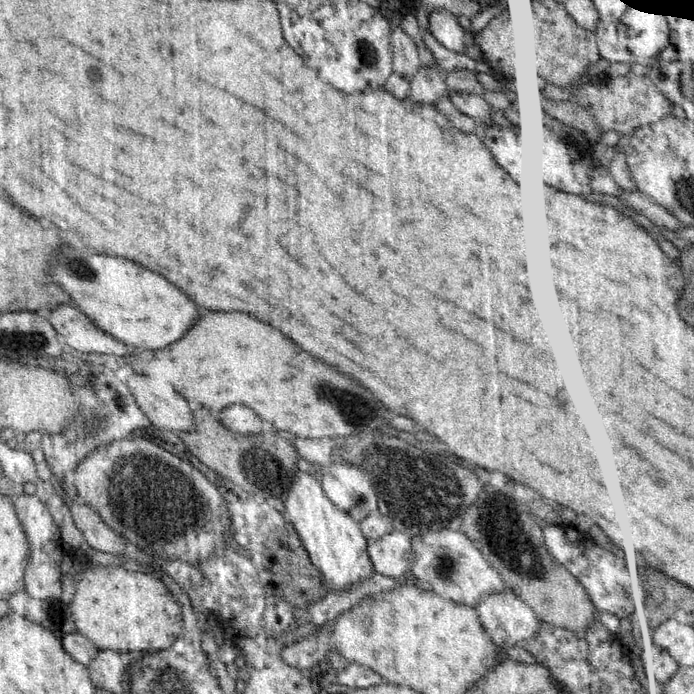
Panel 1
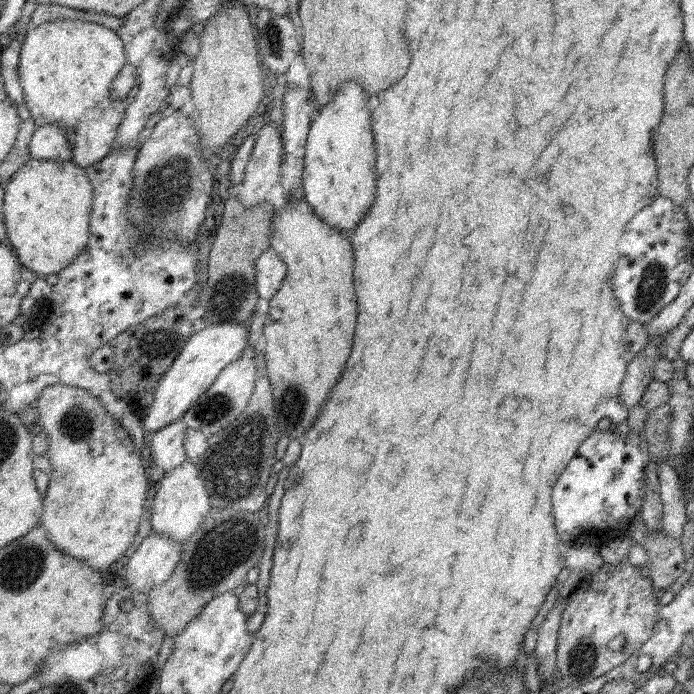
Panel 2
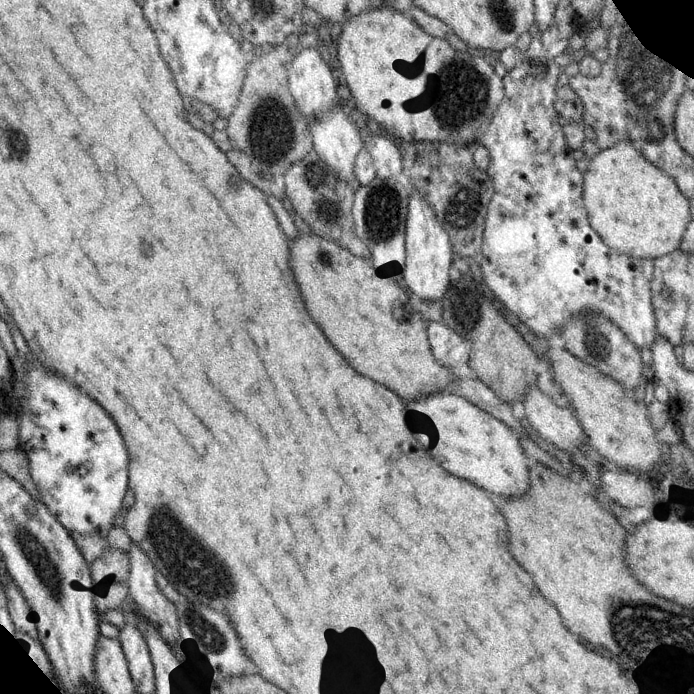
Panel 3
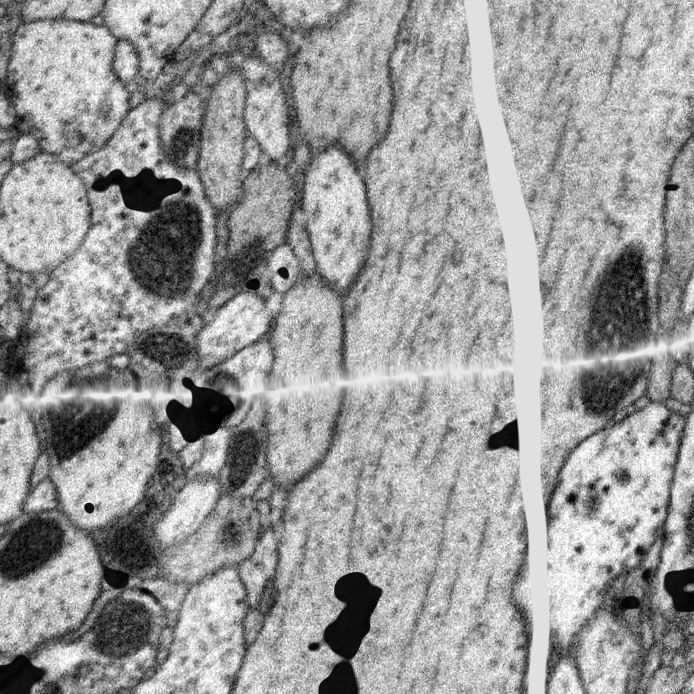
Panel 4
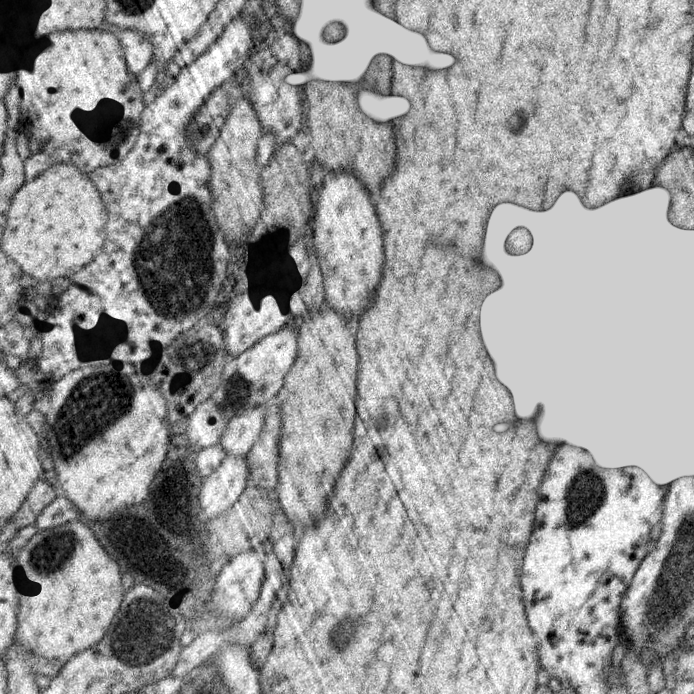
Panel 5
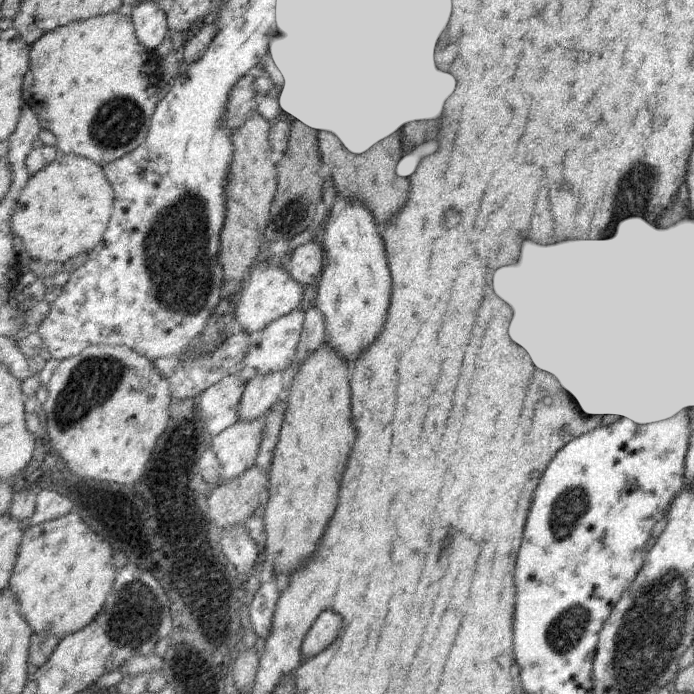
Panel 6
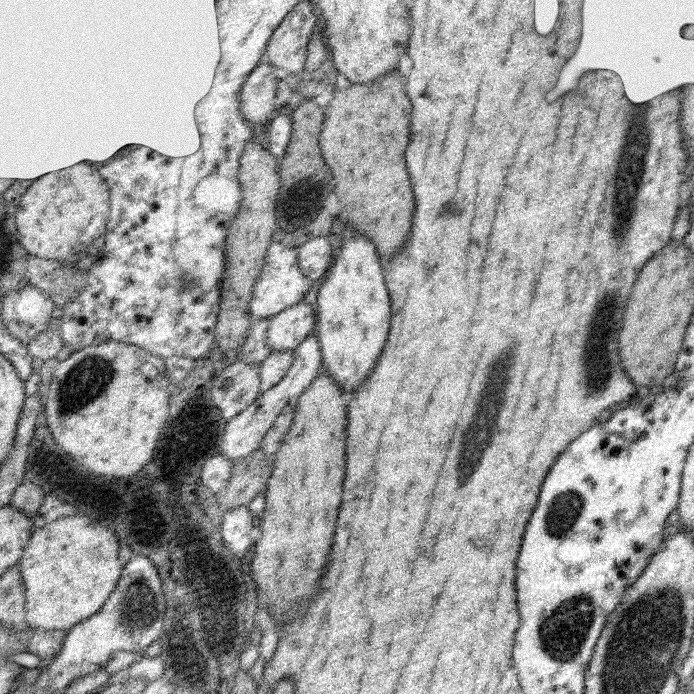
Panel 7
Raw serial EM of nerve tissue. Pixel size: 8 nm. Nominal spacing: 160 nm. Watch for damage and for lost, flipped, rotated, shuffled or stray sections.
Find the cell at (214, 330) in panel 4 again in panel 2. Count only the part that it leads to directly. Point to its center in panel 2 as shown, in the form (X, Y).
(217, 345)

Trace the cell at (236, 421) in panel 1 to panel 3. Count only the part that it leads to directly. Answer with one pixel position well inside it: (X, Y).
(450, 351)

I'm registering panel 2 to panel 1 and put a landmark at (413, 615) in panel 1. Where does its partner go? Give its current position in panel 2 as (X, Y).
(113, 495)

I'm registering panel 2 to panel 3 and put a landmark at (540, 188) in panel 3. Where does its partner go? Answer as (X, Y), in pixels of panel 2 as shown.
(102, 298)

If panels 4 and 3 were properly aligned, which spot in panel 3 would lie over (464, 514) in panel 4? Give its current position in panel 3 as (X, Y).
(139, 338)

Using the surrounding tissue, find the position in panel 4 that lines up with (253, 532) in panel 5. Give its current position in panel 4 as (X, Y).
(239, 528)

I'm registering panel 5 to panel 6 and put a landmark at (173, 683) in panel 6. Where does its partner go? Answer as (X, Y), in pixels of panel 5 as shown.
(188, 690)

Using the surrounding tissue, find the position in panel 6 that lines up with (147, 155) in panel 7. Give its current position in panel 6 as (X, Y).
(147, 155)

